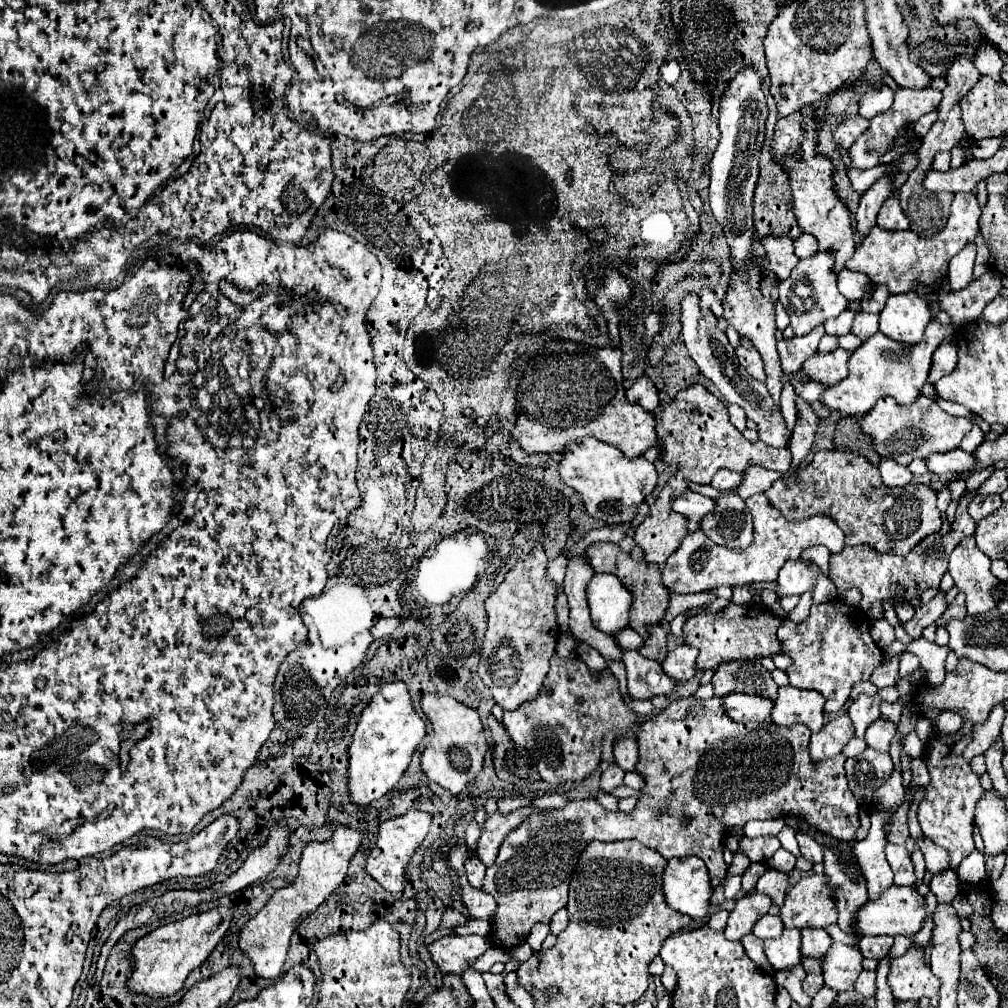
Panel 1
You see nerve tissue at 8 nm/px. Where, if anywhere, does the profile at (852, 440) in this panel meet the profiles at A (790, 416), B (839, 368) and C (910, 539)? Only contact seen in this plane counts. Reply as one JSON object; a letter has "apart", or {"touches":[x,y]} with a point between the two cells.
{"A":"apart","B":"apart","C":{"touches":[852,449]}}

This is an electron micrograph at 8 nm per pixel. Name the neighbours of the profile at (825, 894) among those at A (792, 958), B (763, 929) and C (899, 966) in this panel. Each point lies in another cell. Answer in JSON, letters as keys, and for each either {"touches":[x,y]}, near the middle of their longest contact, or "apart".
{"A":{"touches":[792,928]},"B":{"touches":[782,921]},"C":"apart"}

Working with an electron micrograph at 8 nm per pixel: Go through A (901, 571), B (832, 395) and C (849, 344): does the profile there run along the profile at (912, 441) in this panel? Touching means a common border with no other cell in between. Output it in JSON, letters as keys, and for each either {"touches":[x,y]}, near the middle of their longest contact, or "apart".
{"A":"apart","B":{"touches":[895,401]},"C":"apart"}

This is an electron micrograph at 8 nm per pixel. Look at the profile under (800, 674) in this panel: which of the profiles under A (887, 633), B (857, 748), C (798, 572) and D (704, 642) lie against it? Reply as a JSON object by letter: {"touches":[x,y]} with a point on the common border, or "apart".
{"A":{"touches":[873,638]},"B":"apart","C":{"touches":[825,602]},"D":{"touches":[778,636]}}

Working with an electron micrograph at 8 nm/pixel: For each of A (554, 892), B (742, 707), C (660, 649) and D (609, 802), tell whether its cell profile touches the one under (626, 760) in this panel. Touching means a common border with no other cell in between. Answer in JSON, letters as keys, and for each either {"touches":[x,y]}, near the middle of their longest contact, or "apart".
{"A":{"touches":[638,752]},"B":"apart","C":"apart","D":"apart"}

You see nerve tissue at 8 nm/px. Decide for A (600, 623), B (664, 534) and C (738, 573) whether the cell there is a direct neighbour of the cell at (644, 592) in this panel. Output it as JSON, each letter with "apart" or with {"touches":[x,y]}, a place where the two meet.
{"A":{"touches":[625,587]},"B":{"touches":[652,562]},"C":{"touches":[663,580]}}

